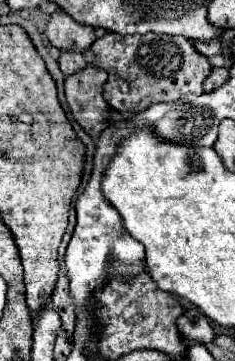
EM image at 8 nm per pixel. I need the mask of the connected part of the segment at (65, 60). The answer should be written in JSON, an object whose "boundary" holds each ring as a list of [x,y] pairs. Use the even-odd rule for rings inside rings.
{"boundary":[[[62,52],[58,62],[60,62],[60,70],[64,76],[72,76],[80,72],[82,68],[86,68],[86,58],[82,52]]]}

